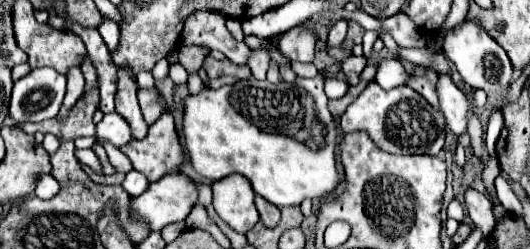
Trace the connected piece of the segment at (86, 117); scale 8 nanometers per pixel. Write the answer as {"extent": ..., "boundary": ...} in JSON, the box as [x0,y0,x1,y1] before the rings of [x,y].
{"extent":[19,58,99,140],"boundary":[[[85,58],[85,62],[81,64],[81,72],[85,76],[85,94],[83,98],[73,106],[69,118],[65,122],[57,122],[47,120],[47,122],[39,122],[39,124],[29,124],[29,122],[21,122],[19,128],[25,134],[35,134],[37,130],[41,132],[53,132],[55,136],[61,136],[64,140],[75,139],[82,136],[95,137],[96,125],[93,124],[93,112],[99,108],[99,84],[97,84],[97,74],[93,64],[89,62],[89,58]]]}

